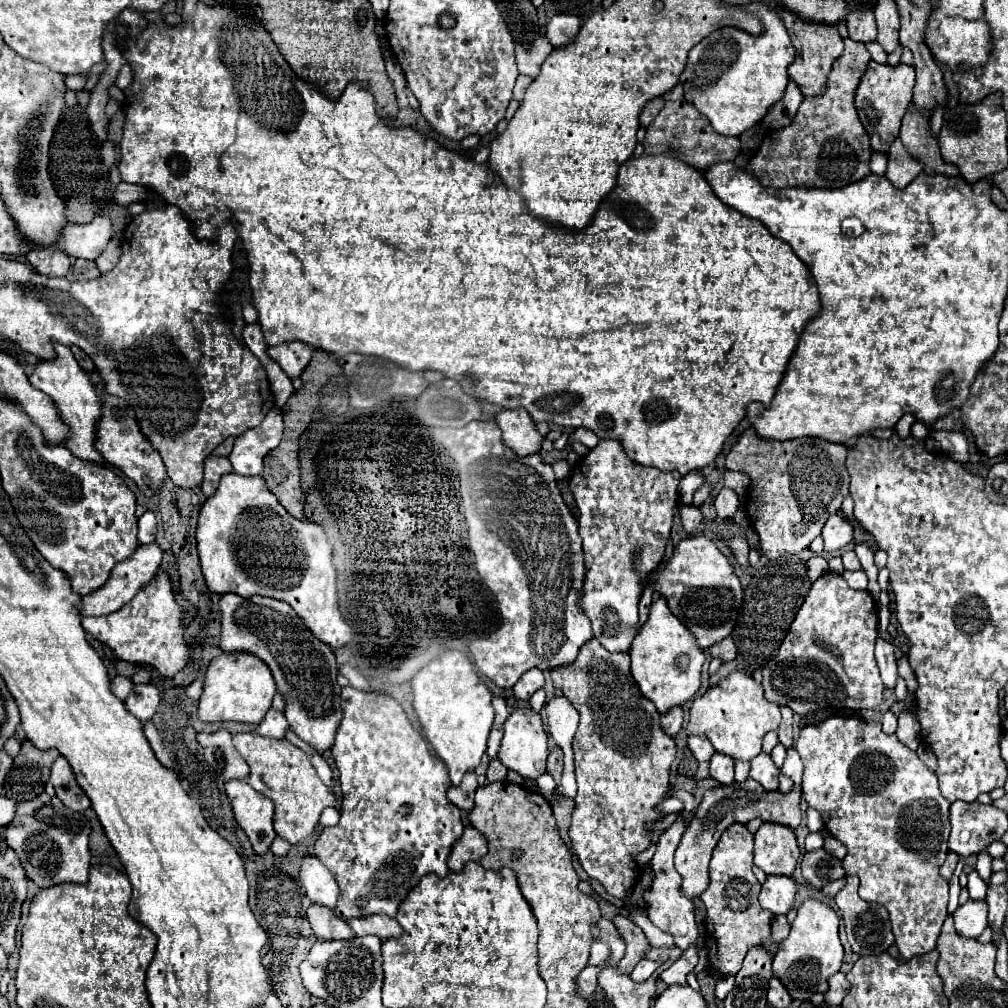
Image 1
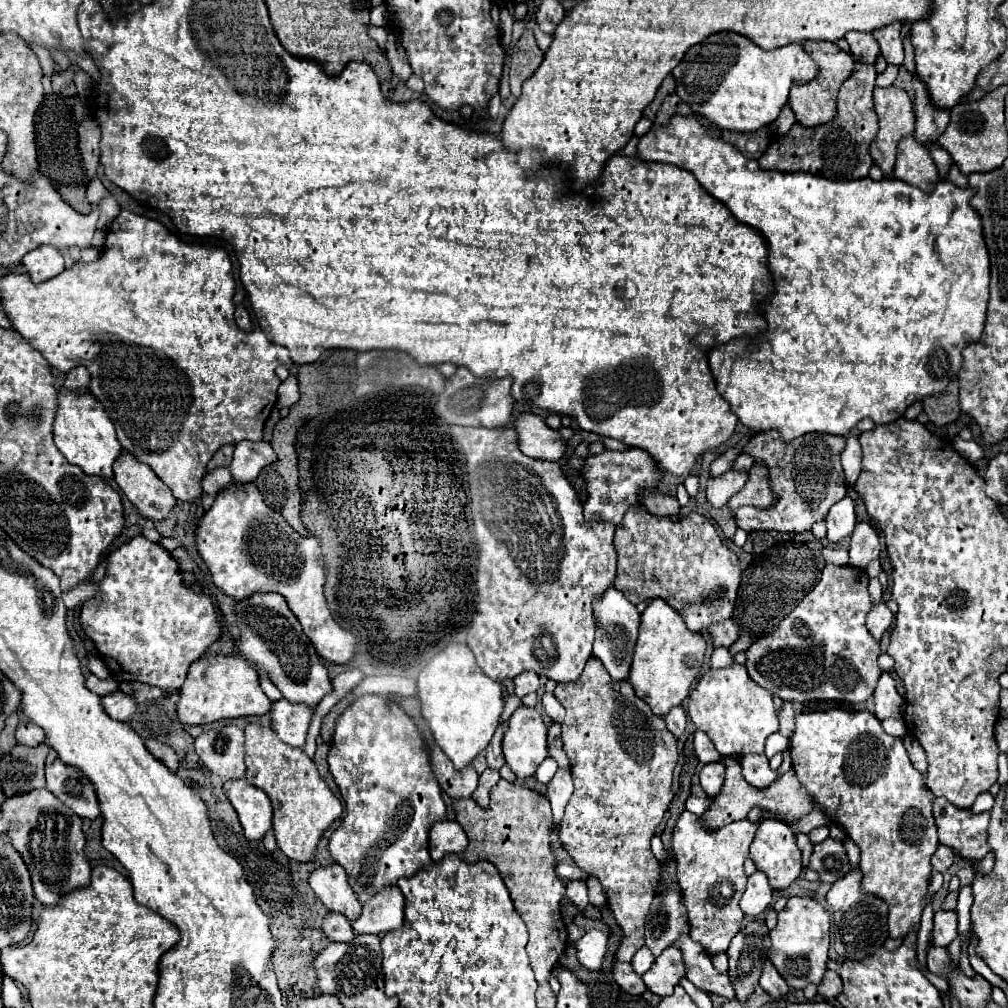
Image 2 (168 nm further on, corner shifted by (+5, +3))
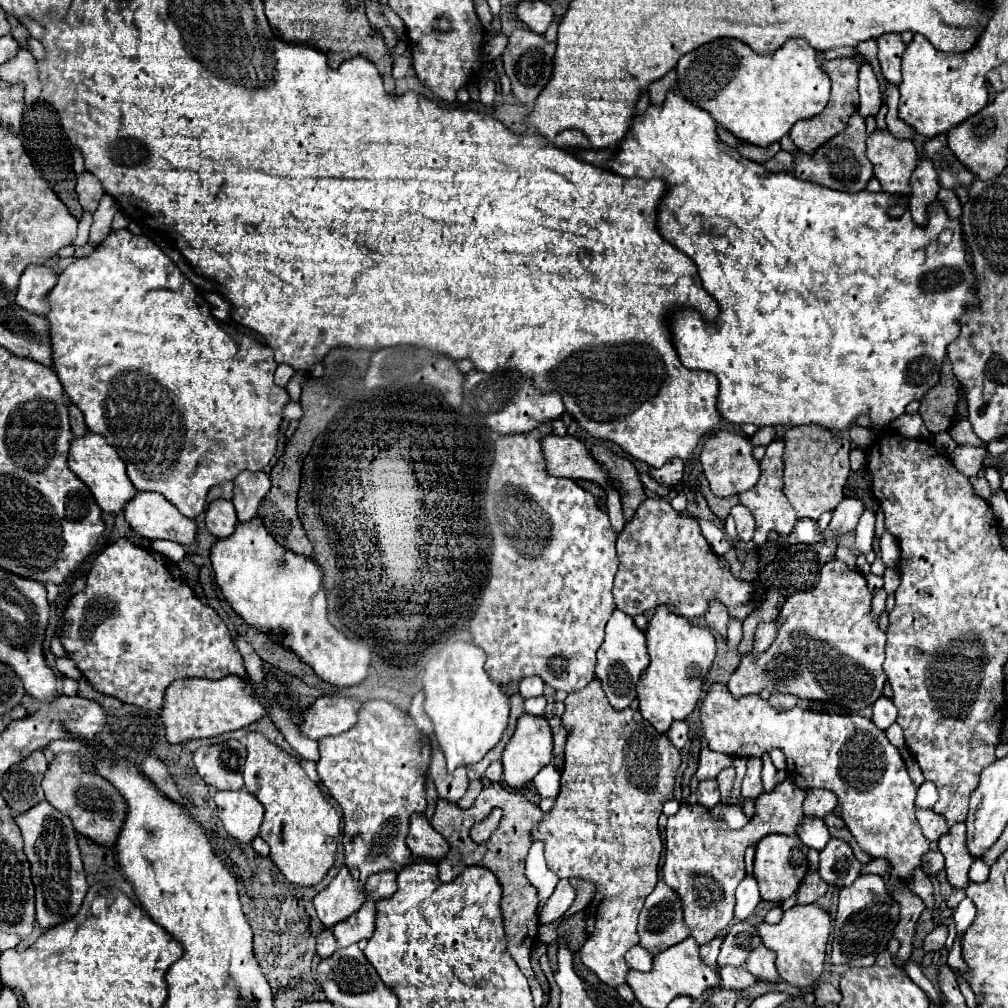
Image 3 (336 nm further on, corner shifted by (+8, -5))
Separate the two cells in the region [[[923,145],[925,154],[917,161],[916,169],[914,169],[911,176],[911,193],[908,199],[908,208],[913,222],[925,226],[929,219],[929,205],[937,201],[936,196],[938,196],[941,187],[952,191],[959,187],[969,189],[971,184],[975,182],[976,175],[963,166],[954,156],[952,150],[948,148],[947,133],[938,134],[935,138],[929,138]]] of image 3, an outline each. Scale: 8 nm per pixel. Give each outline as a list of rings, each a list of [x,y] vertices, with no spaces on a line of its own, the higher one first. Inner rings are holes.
[[[947,133],[929,138],[923,145],[924,156],[933,162],[934,168],[939,174],[941,187],[952,191],[959,187],[969,189],[975,182],[976,175],[963,166],[952,150],[948,148]]]
[[[921,156],[911,176],[911,193],[908,199],[908,208],[915,224],[927,224],[929,205],[937,201],[940,189],[939,174],[933,162],[928,157]]]

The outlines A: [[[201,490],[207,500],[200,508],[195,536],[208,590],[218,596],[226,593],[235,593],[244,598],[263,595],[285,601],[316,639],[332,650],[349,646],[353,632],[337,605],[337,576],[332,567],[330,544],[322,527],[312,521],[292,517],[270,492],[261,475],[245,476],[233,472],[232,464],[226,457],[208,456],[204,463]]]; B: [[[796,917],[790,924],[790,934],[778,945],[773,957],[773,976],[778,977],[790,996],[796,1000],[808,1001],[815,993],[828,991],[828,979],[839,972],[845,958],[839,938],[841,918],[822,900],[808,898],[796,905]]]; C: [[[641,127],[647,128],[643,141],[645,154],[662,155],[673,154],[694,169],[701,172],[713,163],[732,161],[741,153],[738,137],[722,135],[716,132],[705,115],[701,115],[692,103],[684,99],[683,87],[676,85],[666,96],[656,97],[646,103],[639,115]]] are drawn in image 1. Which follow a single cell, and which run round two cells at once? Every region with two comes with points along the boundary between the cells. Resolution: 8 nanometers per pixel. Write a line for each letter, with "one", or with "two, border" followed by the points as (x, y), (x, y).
A: two, border (232, 472), (226, 473), (218, 481), (215, 491), (207, 498)
B: one
C: two, border (663, 97), (663, 106), (646, 127)

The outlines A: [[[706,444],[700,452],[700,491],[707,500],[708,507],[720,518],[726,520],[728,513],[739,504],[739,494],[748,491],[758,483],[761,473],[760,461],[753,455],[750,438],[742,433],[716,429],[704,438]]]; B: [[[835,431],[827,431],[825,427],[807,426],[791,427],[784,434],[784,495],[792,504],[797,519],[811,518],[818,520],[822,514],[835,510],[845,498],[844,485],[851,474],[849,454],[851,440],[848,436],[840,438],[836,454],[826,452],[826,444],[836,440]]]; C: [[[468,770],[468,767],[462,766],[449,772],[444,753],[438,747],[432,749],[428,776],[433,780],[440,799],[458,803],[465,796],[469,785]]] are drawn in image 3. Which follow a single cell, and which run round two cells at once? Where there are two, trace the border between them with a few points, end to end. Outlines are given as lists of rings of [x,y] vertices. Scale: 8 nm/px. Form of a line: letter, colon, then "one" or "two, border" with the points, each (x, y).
A: two, border (701, 471), (715, 495), (738, 495)
B: one
C: one

